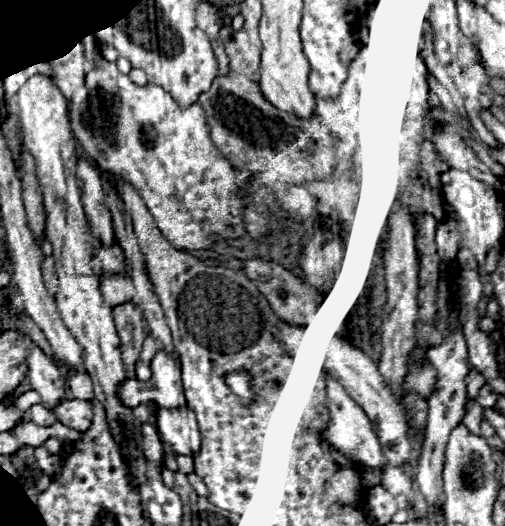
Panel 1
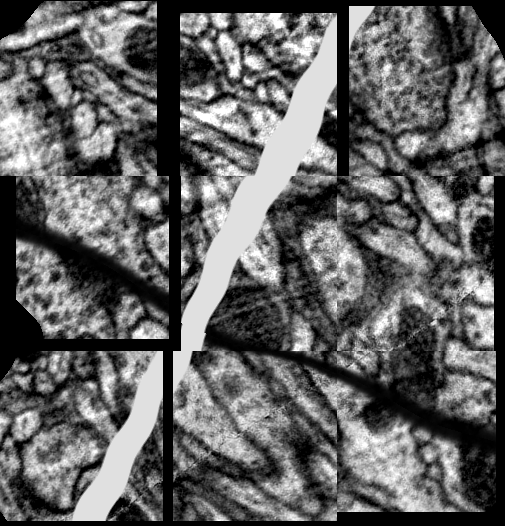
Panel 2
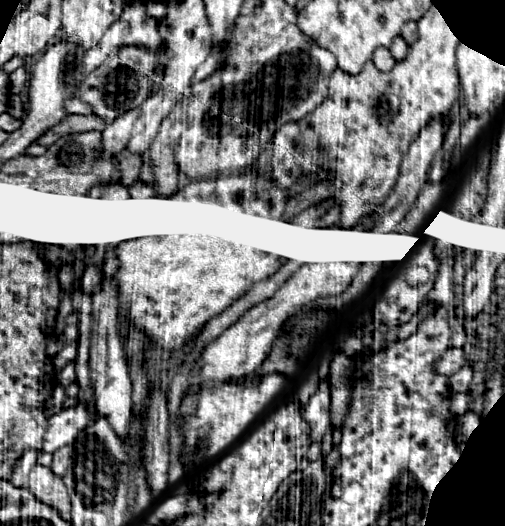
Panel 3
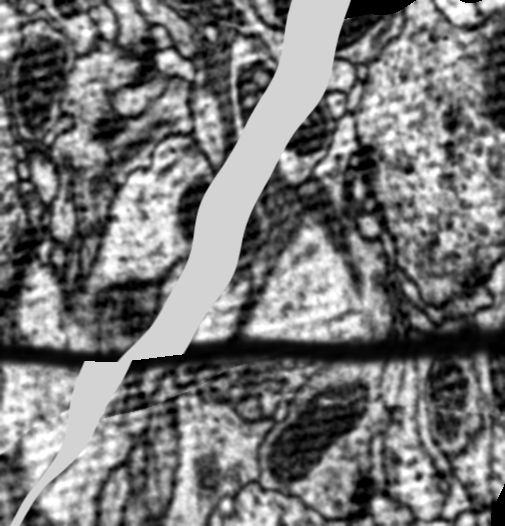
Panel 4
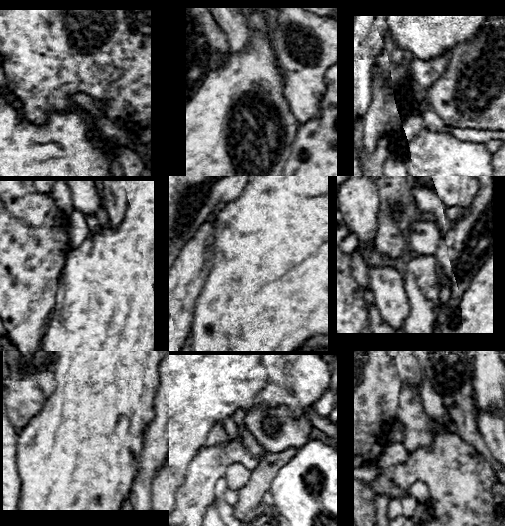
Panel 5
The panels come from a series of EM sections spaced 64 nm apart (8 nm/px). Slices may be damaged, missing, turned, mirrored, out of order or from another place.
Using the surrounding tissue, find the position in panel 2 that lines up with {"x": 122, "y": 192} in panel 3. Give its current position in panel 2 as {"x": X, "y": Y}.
{"x": 391, "y": 200}

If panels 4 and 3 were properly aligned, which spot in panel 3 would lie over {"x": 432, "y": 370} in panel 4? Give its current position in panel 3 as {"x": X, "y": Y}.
{"x": 131, "y": 102}

